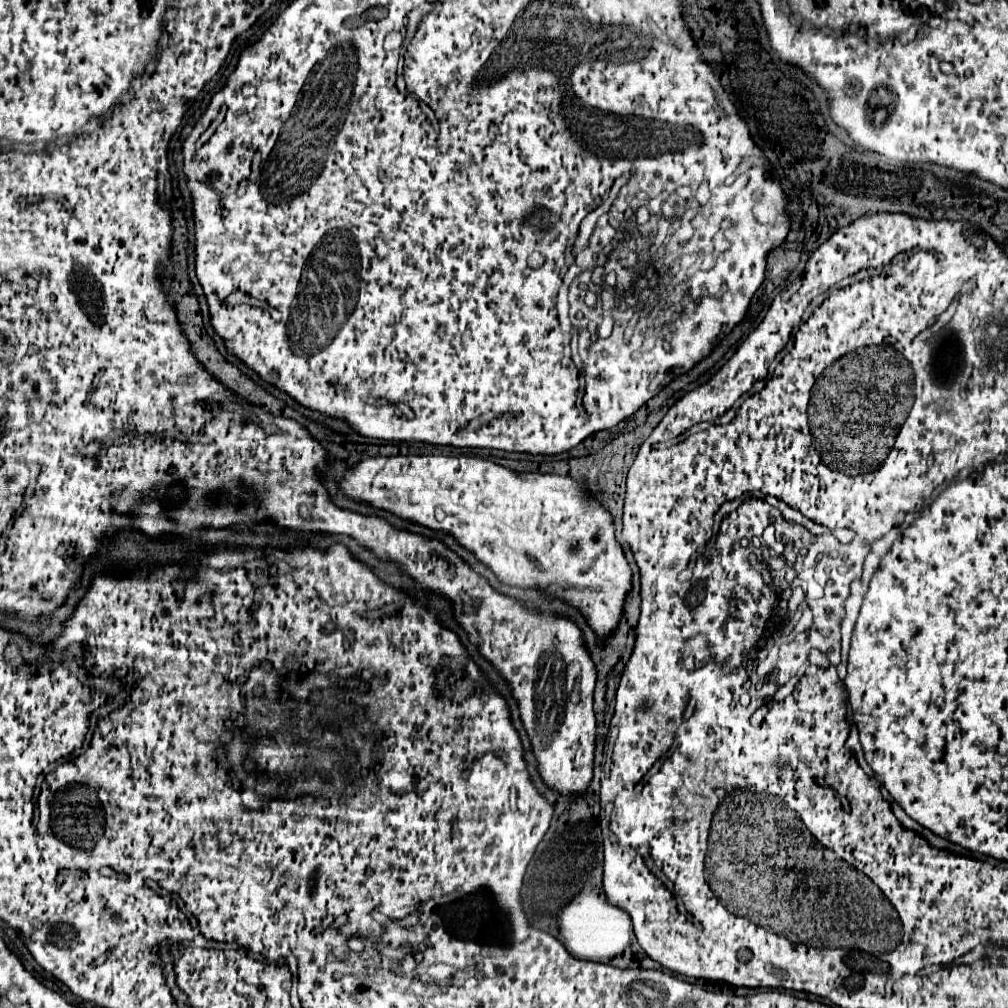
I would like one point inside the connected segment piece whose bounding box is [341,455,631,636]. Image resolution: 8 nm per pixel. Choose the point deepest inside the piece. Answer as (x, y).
(530, 528)

